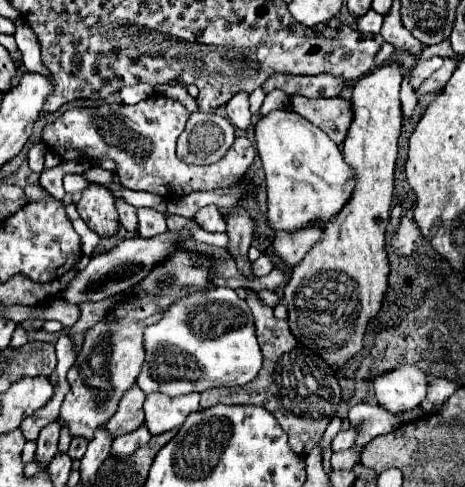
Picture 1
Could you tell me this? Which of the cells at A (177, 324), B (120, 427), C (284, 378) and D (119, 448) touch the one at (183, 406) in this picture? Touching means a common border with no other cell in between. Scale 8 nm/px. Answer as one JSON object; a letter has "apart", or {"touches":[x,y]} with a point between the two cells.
{"A":{"touches":[172,396]},"B":{"touches":[143,409]},"C":{"touches":[199,401]},"D":{"touches":[147,428]}}

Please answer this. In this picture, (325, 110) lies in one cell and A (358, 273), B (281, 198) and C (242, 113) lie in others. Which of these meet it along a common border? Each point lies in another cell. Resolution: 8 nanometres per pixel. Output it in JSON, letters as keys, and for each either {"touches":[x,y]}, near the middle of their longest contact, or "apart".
{"A":{"touches":[350,122]},"B":{"touches":[316,126]},"C":"apart"}

